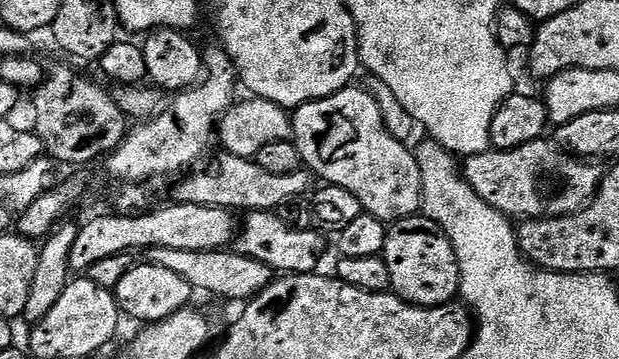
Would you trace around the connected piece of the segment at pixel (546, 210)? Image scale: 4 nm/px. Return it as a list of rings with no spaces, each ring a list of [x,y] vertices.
[[[544,137],[521,145],[517,149],[508,151],[496,151],[488,149],[480,155],[470,156],[467,163],[462,164],[461,175],[467,183],[476,191],[476,195],[483,198],[493,209],[499,210],[501,214],[510,217],[515,221],[525,219],[552,219],[562,215],[572,215],[580,211],[582,207],[588,207],[595,198],[599,188],[601,171],[598,171],[594,162],[581,159],[578,155],[572,155],[558,142]]]

